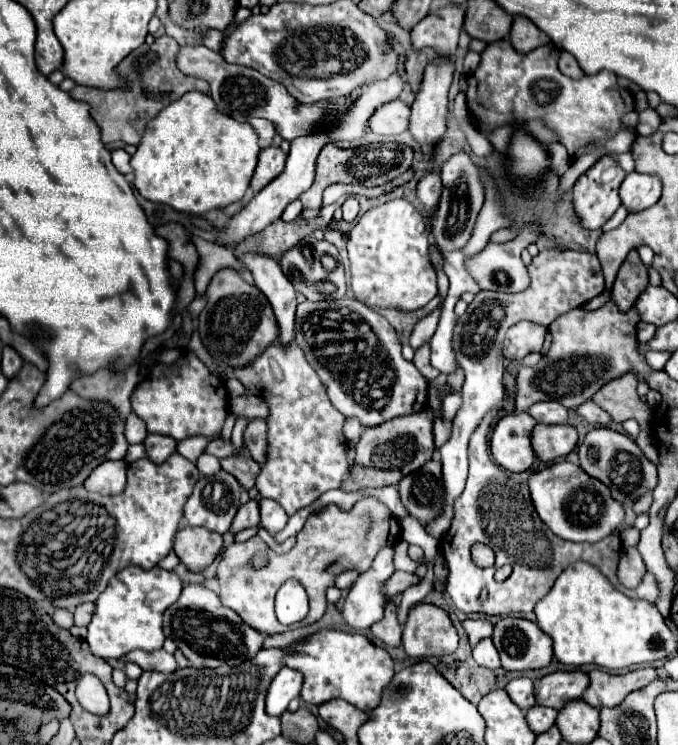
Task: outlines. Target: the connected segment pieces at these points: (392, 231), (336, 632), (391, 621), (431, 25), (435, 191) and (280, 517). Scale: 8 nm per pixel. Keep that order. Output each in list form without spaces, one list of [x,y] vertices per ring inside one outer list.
[[[405,198],[389,200],[371,208],[351,228],[347,252],[351,270],[351,290],[367,306],[397,308],[403,312],[423,308],[437,296],[435,268],[429,258],[425,218]]]
[[[323,628],[315,634],[305,636],[297,652],[291,654],[287,648],[283,666],[299,670],[303,674],[301,698],[319,706],[333,698],[343,698],[347,702],[379,702],[383,688],[393,678],[393,660],[387,650],[371,644],[367,636],[351,634],[341,628]]]
[[[389,602],[385,606],[385,616],[381,622],[373,624],[371,626],[371,632],[383,640],[387,646],[401,646],[401,626],[399,626],[399,620],[397,620],[397,606],[393,602]]]
[[[445,4],[435,14],[425,16],[413,30],[411,30],[411,46],[413,50],[421,50],[431,46],[441,54],[453,54],[457,48],[459,32],[463,28],[463,6]]]
[[[431,172],[431,174],[423,176],[423,178],[419,180],[419,184],[417,184],[417,198],[419,198],[419,202],[423,204],[427,224],[429,224],[429,218],[433,216],[433,212],[435,212],[435,208],[437,208],[439,196],[441,196],[439,172]]]
[[[259,498],[259,508],[261,508],[261,526],[263,528],[267,528],[271,534],[285,528],[289,516],[281,508],[281,504],[277,504],[273,500],[267,500],[267,498]]]

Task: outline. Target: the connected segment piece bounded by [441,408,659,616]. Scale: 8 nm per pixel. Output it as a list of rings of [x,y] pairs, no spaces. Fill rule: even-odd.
[[[493,408],[483,422],[477,426],[477,430],[471,434],[469,440],[469,478],[467,486],[461,494],[461,498],[455,502],[455,518],[451,524],[451,530],[441,540],[443,556],[449,564],[449,578],[447,578],[447,596],[453,600],[453,604],[461,612],[475,612],[475,614],[515,614],[515,612],[533,612],[535,604],[549,594],[553,588],[557,576],[567,568],[567,564],[573,564],[577,560],[585,560],[599,568],[609,582],[623,592],[629,598],[643,598],[649,602],[655,602],[659,596],[659,586],[653,578],[653,574],[645,574],[641,578],[641,584],[635,590],[625,588],[617,580],[617,564],[621,558],[621,540],[617,534],[611,534],[595,544],[573,544],[567,540],[557,538],[537,516],[535,506],[531,502],[529,492],[525,492],[525,486],[511,486],[511,478],[505,470],[495,468],[497,464],[491,460],[489,454],[489,440],[487,434],[491,430],[491,422],[497,416],[499,408]],[[527,496],[527,498],[525,498]],[[473,544],[487,544],[495,552],[495,566],[511,564],[513,574],[505,582],[495,582],[493,568],[479,568],[471,560],[471,548]],[[569,554],[569,562],[567,562]],[[483,586],[487,588],[489,596],[485,602],[479,600]]]

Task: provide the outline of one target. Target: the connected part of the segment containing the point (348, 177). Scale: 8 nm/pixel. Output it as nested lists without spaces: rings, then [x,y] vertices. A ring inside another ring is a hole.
[[[379,142],[379,144],[365,144],[359,148],[337,148],[333,144],[327,144],[319,158],[317,158],[317,174],[315,174],[315,182],[313,186],[301,194],[301,202],[303,208],[321,208],[321,196],[323,190],[331,184],[361,184],[365,188],[373,188],[373,186],[383,186],[395,178],[399,178],[403,172],[407,172],[411,168],[413,162],[413,148],[405,146],[405,144],[397,144],[397,142]]]

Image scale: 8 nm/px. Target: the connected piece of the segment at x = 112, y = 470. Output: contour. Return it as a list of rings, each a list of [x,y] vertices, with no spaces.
[[[109,460],[103,462],[101,466],[97,466],[97,470],[93,470],[93,474],[85,480],[85,488],[89,492],[97,492],[97,494],[105,494],[105,496],[113,496],[113,494],[121,494],[127,482],[127,464],[123,460]]]

